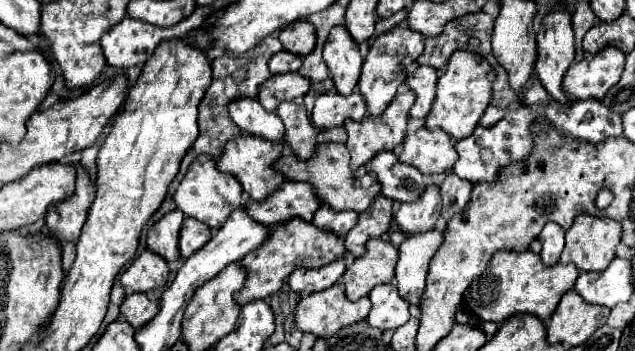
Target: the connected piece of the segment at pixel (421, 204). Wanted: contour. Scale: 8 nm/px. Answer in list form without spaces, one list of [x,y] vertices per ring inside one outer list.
[[[428,185],[416,201],[400,205],[398,213],[394,215],[394,221],[404,233],[422,233],[422,231],[434,229],[440,217],[440,211],[442,211],[440,187]]]

